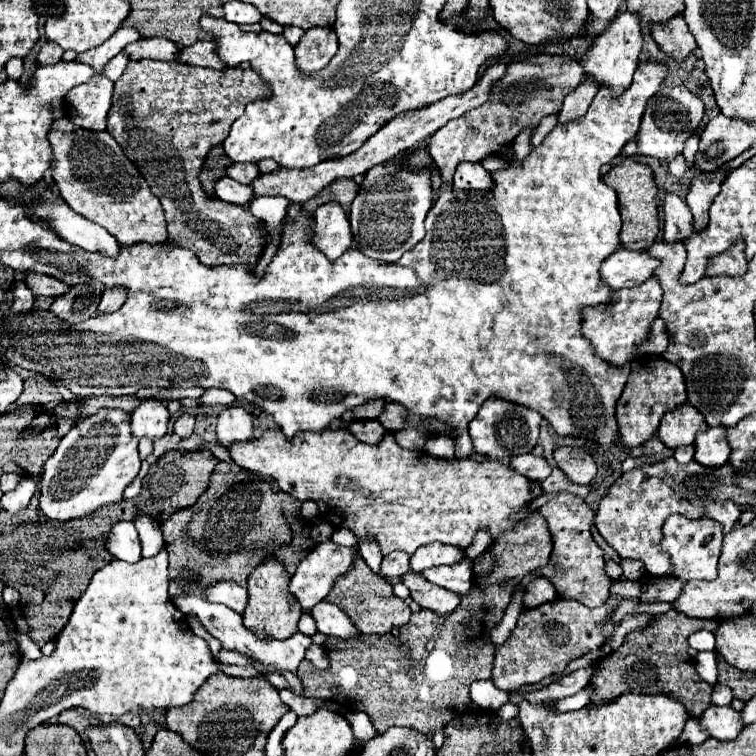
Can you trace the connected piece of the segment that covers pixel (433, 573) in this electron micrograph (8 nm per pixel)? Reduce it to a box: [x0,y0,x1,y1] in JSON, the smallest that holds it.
[423,557,473,593]

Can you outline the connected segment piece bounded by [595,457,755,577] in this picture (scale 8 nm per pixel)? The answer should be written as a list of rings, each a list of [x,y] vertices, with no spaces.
[[[669,457],[667,461],[623,473],[601,499],[599,513],[595,515],[595,527],[623,559],[639,559],[645,563],[647,573],[653,577],[665,577],[671,573],[671,561],[667,553],[657,549],[657,543],[661,539],[661,527],[669,515],[683,513],[691,519],[703,517],[703,507],[711,499],[731,499],[737,505],[749,505],[751,495],[755,493],[743,491],[735,485],[729,463],[723,467],[703,467],[697,461],[679,465]]]

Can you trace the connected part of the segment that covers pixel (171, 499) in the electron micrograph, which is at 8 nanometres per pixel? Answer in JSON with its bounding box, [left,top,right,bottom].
[133,451,219,521]

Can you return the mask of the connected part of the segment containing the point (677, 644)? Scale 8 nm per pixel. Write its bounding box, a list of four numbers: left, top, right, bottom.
[587,611,717,717]

